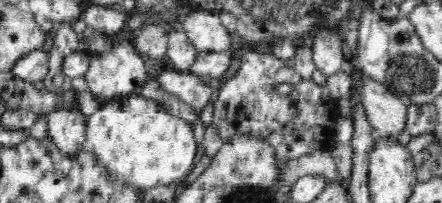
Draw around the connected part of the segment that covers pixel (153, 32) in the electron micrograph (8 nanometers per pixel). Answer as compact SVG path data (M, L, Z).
M148 23L136 31L133 43L143 57L150 57L151 60L163 59L168 48L168 29Z

